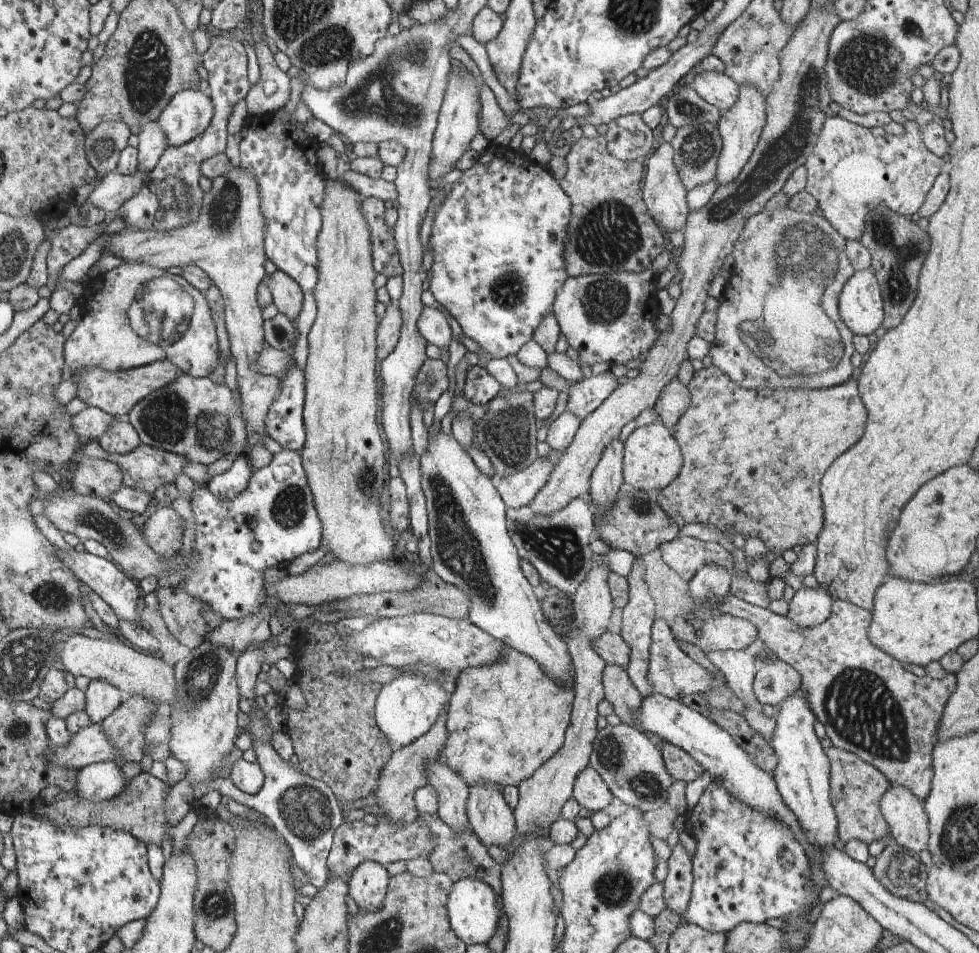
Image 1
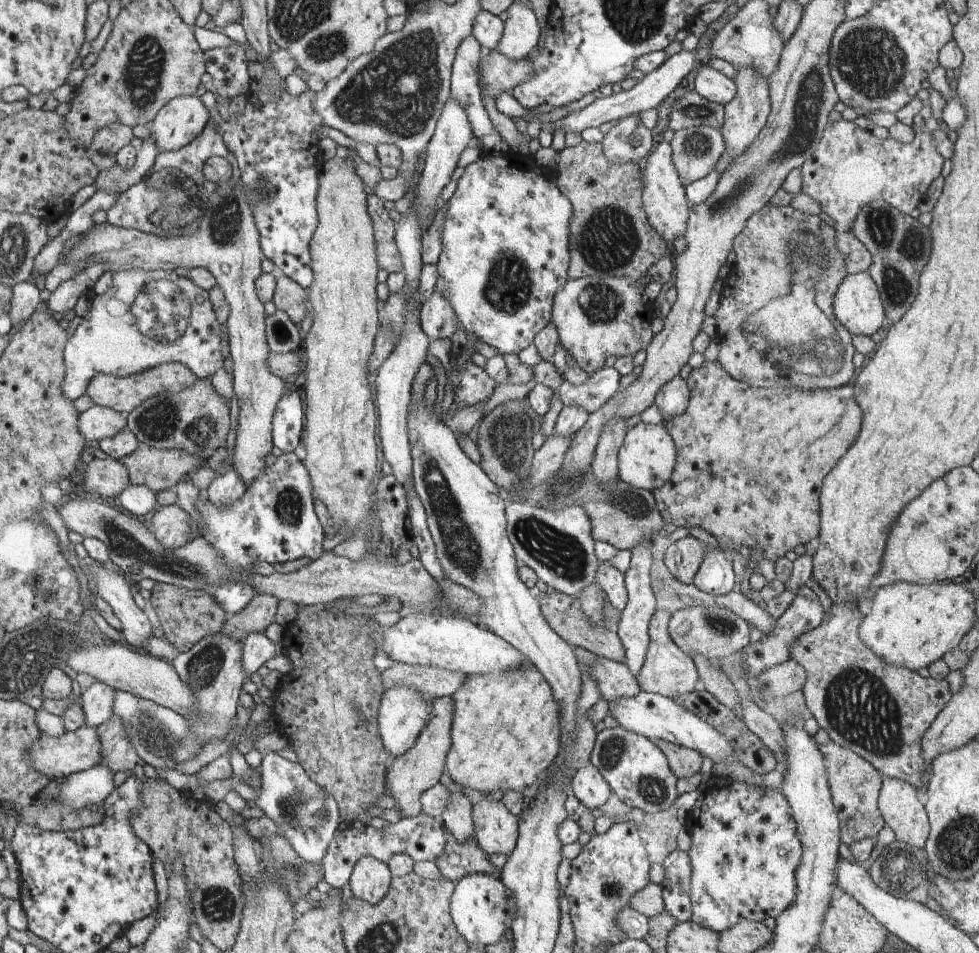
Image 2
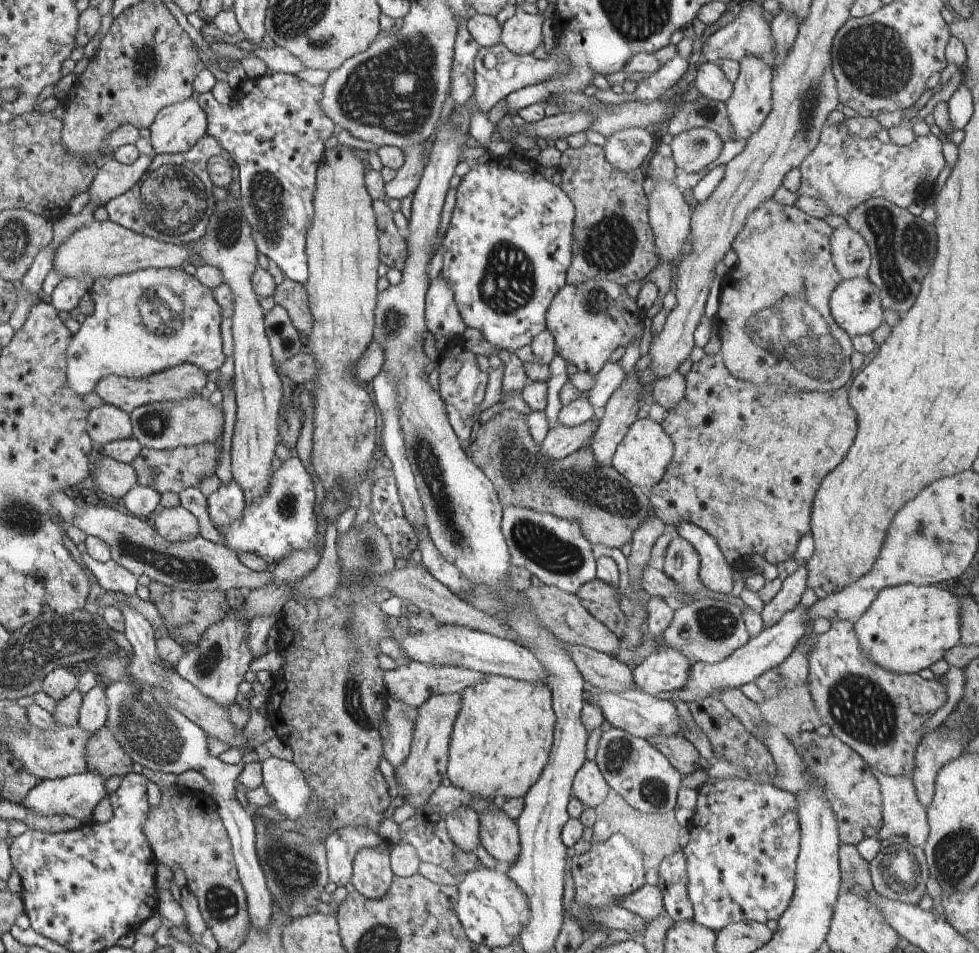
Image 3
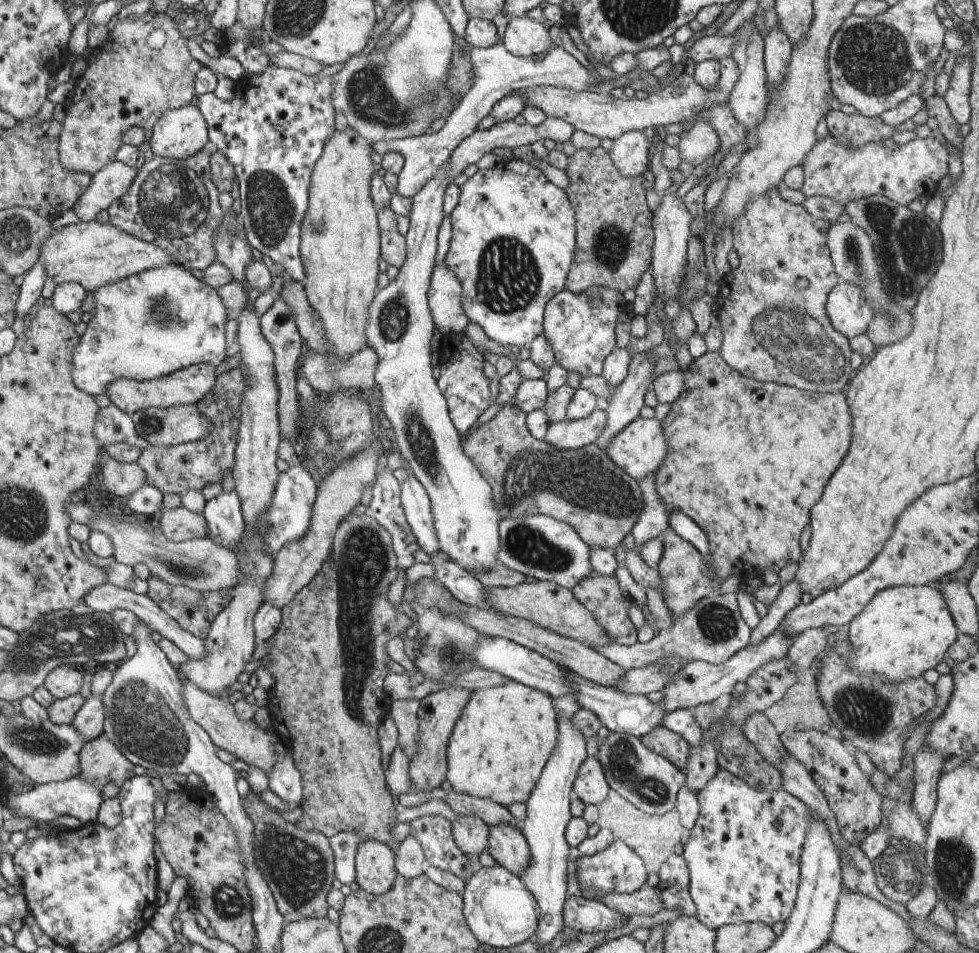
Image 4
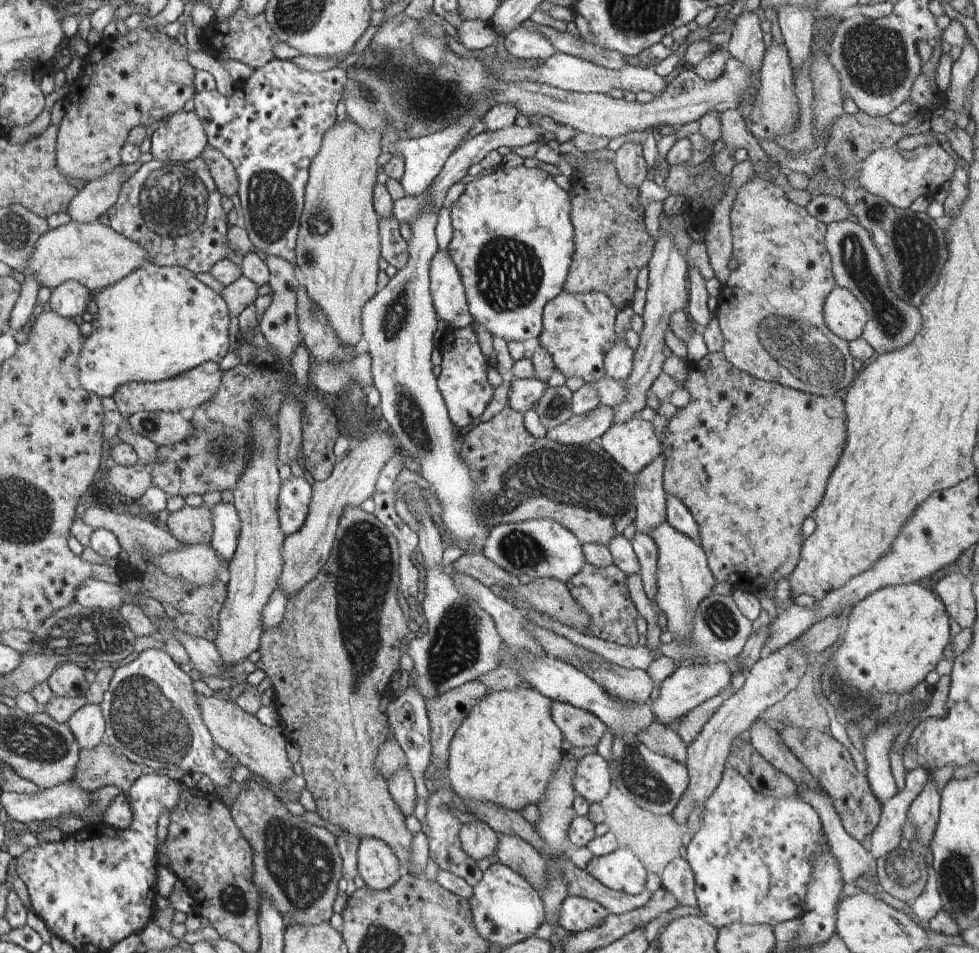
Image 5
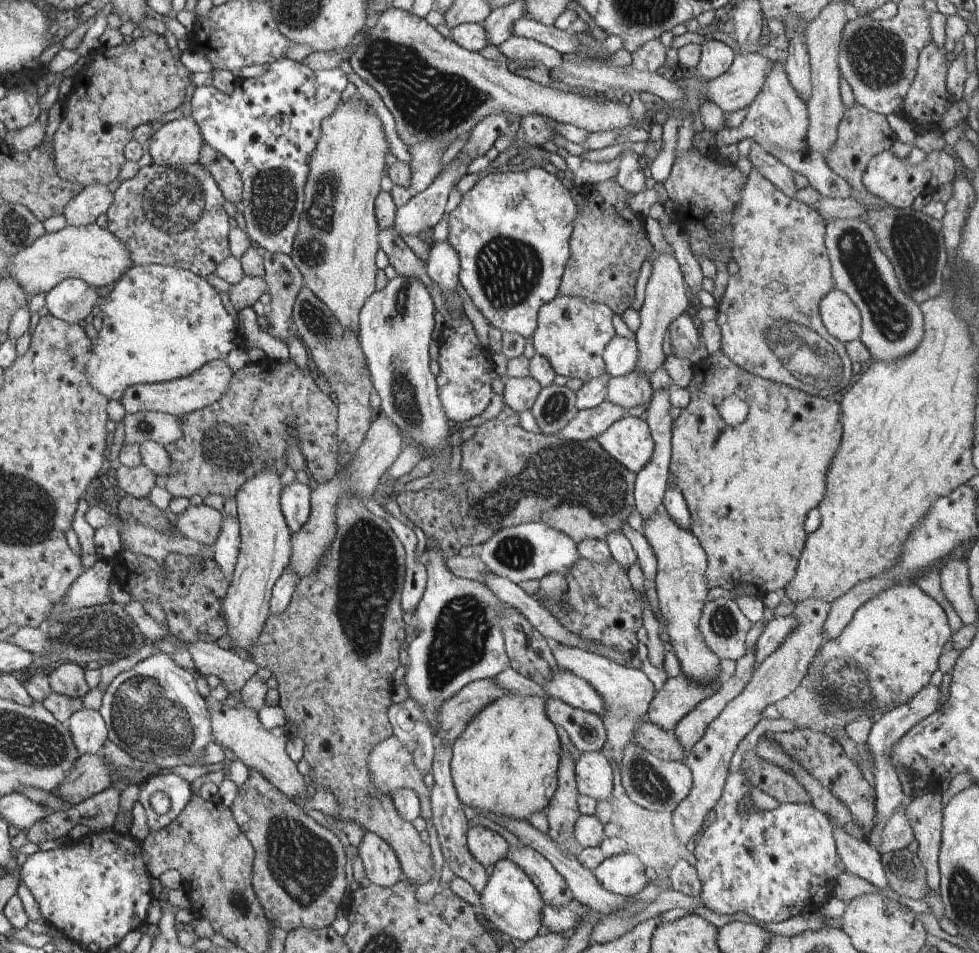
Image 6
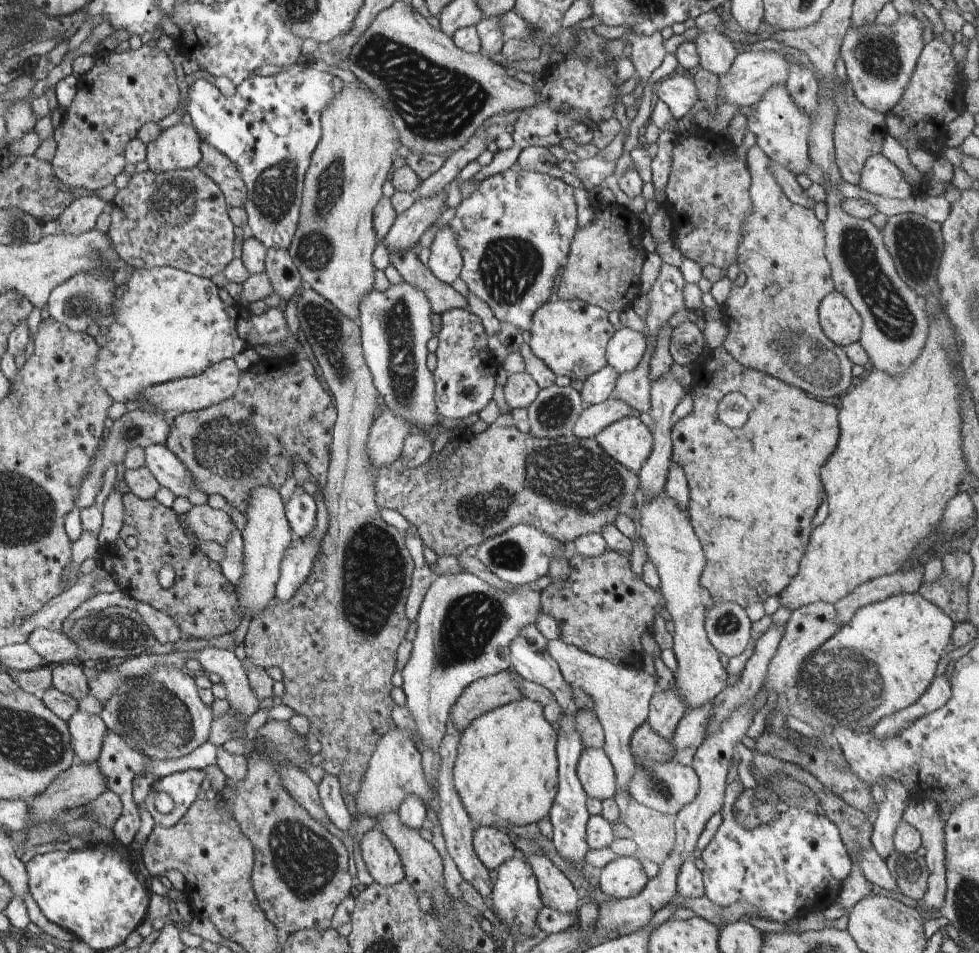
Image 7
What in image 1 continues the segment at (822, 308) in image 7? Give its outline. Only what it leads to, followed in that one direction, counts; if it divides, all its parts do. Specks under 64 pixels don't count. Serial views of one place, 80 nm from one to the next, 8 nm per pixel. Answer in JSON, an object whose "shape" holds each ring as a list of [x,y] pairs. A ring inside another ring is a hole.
{"shape":[[[870,268],[855,271],[838,294],[838,313],[853,335],[874,333],[883,322],[883,301],[878,280]]]}

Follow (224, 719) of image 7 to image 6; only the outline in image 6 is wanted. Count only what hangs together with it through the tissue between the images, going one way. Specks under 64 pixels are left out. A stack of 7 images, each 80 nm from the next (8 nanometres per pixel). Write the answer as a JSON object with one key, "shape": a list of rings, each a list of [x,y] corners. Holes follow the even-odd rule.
{"shape":[[[196,641],[189,644],[188,649],[198,675],[216,676],[232,695],[238,695],[245,682],[258,670],[250,660],[241,660],[236,652],[222,650],[213,642]]]}

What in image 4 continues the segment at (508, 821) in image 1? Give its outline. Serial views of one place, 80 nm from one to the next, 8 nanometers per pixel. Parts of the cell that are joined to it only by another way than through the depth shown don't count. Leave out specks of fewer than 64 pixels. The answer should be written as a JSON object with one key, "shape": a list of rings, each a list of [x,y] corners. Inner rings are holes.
{"shape":[[[511,825],[488,827],[487,851],[509,872],[519,875],[527,866],[530,852],[522,832]]]}

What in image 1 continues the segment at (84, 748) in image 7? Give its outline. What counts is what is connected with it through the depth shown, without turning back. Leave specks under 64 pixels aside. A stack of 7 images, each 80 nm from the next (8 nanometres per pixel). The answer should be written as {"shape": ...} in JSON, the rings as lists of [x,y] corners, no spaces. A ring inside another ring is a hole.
{"shape":[[[93,679],[84,692],[84,711],[91,723],[99,724],[114,712],[124,699],[118,687]]]}

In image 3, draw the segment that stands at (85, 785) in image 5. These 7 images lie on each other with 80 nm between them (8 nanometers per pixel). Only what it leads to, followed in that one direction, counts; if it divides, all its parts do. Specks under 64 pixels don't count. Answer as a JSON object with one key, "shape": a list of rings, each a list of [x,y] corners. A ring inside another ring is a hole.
{"shape":[[[106,726],[89,736],[85,744],[86,770],[97,773],[104,781],[131,773],[132,760],[123,752]]]}

